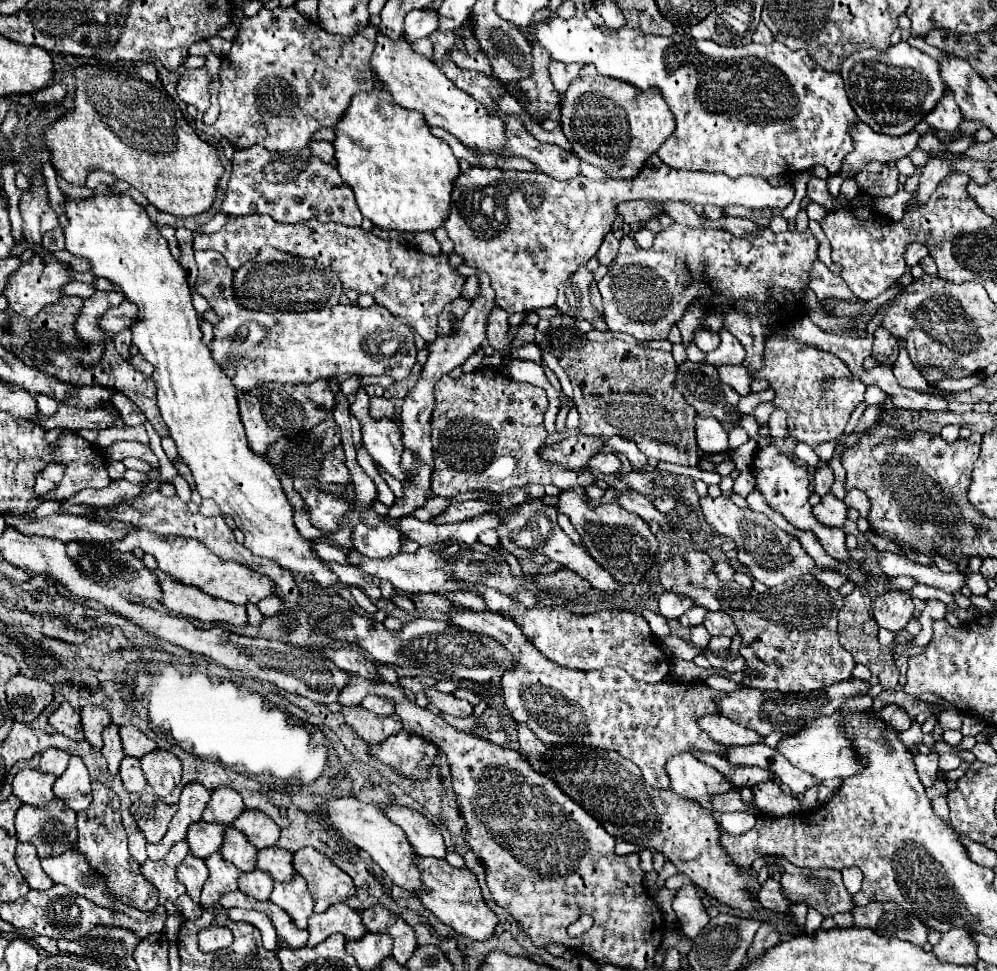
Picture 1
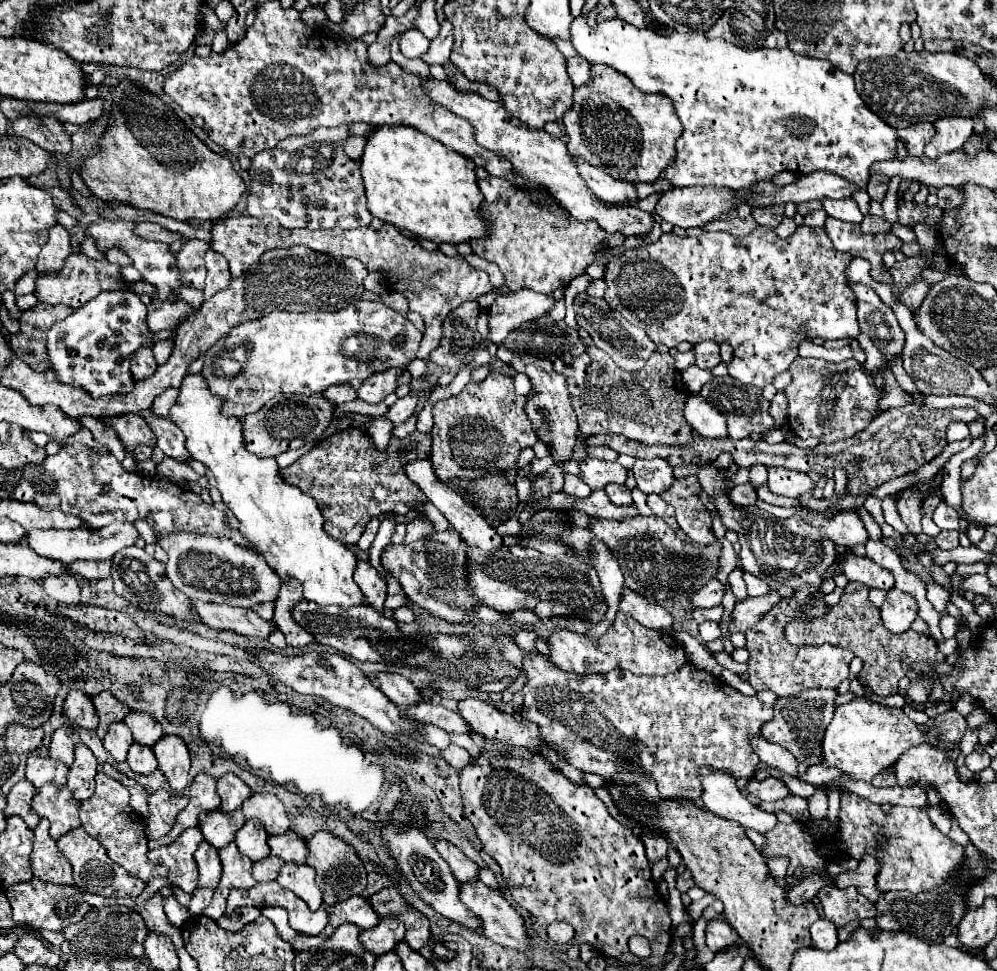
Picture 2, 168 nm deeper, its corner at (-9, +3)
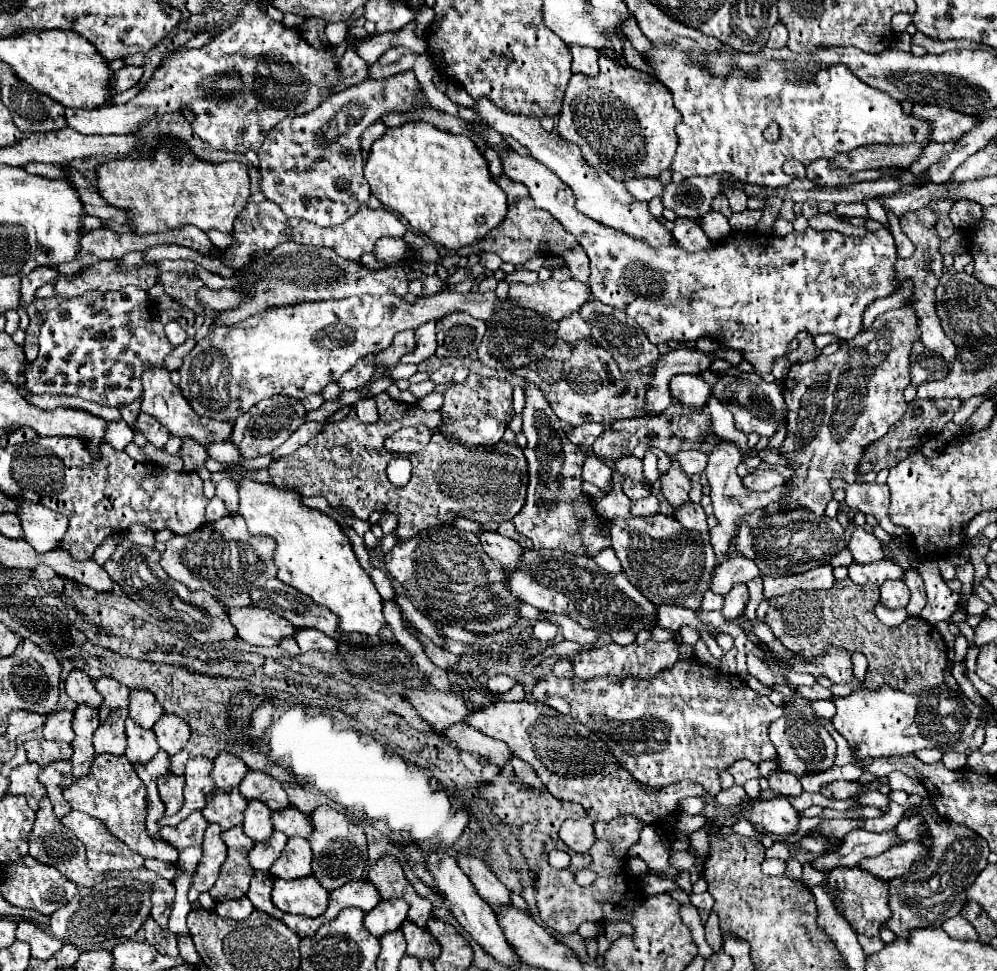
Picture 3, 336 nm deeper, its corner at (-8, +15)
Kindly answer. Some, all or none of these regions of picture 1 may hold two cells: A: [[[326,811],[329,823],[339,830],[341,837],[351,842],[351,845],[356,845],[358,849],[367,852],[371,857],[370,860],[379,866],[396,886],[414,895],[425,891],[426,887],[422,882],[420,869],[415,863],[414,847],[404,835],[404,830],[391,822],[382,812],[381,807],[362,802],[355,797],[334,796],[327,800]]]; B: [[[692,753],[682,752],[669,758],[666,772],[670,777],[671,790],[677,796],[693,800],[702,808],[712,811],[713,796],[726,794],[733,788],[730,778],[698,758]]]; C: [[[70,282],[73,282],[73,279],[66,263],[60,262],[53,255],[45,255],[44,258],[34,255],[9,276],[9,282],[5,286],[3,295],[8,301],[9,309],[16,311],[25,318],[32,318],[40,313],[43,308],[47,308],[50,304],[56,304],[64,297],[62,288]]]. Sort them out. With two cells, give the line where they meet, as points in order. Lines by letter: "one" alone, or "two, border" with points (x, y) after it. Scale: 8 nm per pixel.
A: one
B: one
C: one

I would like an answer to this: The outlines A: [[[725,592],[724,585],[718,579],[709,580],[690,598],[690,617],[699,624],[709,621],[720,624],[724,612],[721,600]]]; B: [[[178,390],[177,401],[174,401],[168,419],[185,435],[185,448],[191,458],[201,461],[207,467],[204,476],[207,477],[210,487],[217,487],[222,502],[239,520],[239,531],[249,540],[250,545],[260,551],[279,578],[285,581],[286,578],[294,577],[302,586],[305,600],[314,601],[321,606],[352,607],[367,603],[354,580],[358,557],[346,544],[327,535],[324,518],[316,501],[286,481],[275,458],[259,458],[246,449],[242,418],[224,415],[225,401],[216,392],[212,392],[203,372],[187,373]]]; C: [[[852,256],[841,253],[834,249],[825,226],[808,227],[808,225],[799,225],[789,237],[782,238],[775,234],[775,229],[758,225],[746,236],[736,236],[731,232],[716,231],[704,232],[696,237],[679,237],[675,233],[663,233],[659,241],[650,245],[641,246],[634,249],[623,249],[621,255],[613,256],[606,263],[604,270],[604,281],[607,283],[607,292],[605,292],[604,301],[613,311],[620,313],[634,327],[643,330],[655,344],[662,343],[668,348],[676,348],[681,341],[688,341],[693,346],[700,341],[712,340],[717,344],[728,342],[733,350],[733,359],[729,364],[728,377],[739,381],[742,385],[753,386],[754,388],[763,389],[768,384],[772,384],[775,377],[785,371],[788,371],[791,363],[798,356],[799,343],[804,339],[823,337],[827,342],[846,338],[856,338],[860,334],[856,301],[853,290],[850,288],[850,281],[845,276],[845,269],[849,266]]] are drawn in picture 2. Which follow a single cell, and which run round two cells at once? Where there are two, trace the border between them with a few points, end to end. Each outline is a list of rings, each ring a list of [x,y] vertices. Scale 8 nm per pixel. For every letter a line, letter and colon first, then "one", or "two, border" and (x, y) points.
A: two, border (720, 604), (705, 607), (691, 610)
B: one
C: one

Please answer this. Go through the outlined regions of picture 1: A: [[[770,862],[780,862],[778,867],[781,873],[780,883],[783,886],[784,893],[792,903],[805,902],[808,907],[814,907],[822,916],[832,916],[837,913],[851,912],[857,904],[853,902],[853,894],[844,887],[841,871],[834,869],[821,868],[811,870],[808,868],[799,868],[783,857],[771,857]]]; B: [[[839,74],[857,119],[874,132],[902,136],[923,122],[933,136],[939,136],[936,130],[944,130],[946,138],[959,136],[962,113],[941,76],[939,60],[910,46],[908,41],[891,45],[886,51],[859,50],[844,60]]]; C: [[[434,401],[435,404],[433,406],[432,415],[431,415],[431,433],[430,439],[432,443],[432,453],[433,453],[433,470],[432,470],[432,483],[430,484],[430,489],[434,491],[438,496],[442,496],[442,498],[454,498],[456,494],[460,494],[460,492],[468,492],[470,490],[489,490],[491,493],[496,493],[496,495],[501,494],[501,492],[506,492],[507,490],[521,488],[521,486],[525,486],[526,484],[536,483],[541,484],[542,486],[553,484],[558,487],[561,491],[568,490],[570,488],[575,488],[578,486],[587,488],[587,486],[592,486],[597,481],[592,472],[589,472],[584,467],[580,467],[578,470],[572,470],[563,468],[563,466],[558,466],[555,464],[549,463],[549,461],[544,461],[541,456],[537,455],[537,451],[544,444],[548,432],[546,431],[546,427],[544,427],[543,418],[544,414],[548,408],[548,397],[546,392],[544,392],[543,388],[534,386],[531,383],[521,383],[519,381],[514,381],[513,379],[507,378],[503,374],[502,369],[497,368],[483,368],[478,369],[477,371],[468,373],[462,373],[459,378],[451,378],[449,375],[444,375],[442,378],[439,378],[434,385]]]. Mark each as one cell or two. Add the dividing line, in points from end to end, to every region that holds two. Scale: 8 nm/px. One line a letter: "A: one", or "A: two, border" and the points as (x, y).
A: one
B: two, border (947, 90), (923, 118), (923, 121)
C: one

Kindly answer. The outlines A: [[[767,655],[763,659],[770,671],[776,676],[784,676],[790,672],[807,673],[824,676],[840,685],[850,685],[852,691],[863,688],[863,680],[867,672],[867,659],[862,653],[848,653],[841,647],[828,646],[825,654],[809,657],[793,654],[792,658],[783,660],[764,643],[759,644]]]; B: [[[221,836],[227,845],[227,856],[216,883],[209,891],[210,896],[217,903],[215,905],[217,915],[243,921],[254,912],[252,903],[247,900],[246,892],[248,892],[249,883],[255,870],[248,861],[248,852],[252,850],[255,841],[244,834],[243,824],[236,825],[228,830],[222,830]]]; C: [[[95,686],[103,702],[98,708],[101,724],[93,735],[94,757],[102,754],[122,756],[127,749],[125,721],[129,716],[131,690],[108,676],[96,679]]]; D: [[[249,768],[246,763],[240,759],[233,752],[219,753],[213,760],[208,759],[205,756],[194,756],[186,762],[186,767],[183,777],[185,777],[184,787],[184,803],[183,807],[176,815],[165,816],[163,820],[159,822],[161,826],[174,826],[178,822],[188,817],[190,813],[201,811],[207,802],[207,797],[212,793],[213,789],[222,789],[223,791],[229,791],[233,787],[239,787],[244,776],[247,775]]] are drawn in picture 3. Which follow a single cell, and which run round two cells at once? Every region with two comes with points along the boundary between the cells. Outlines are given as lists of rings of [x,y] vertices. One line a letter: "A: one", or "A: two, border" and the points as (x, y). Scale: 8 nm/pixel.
A: two, border (851, 654), (852, 673), (862, 681)
B: two, border (245, 896), (231, 898), (217, 904)
C: two, border (127, 709), (125, 707), (117, 708), (101, 722)
D: two, border (213, 760), (213, 767), (209, 776), (216, 787)

